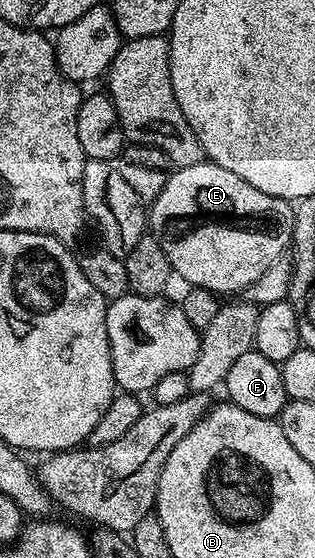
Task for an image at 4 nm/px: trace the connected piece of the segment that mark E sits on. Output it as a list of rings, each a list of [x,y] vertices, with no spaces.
[[[204,162],[197,166],[175,168],[165,182],[165,190],[149,204],[149,228],[161,250],[171,263],[172,273],[188,285],[196,288],[208,288],[216,294],[223,292],[242,293],[283,252],[292,247],[291,235],[294,230],[295,208],[288,201],[265,194],[257,186],[249,186],[245,178],[237,178],[233,170]]]

